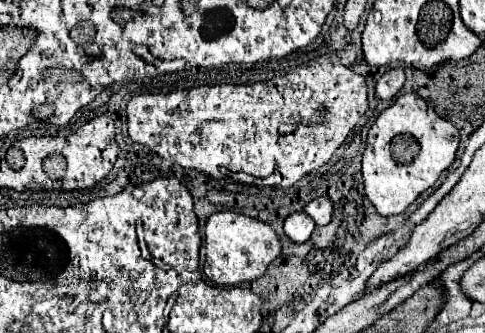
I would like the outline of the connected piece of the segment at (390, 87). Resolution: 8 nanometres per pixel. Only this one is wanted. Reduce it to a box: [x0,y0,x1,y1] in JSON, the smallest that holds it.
[376,68,406,100]

